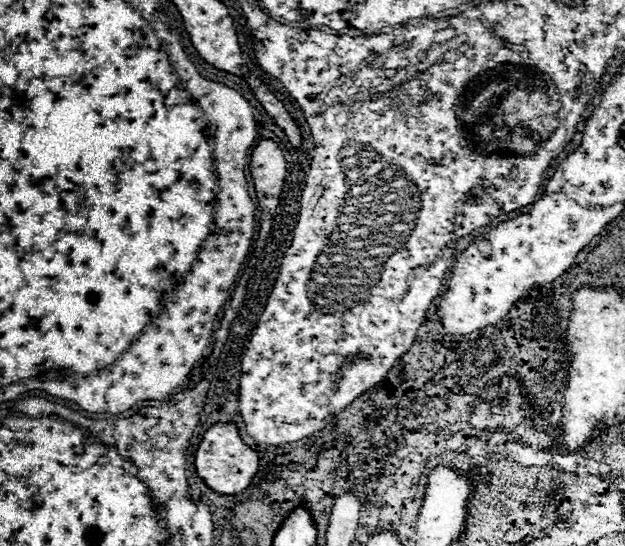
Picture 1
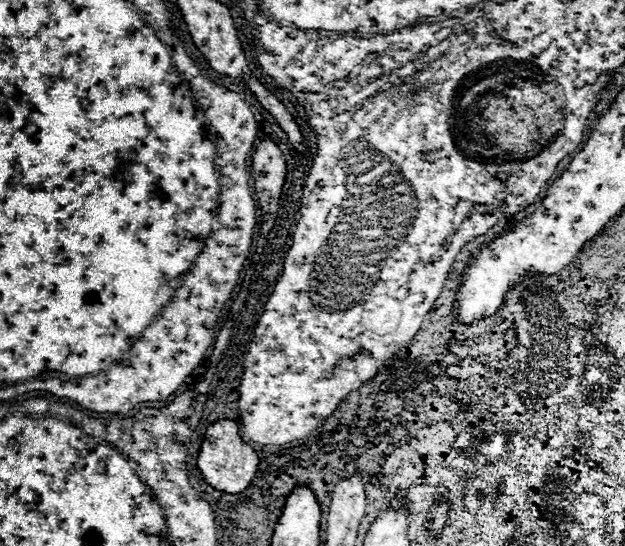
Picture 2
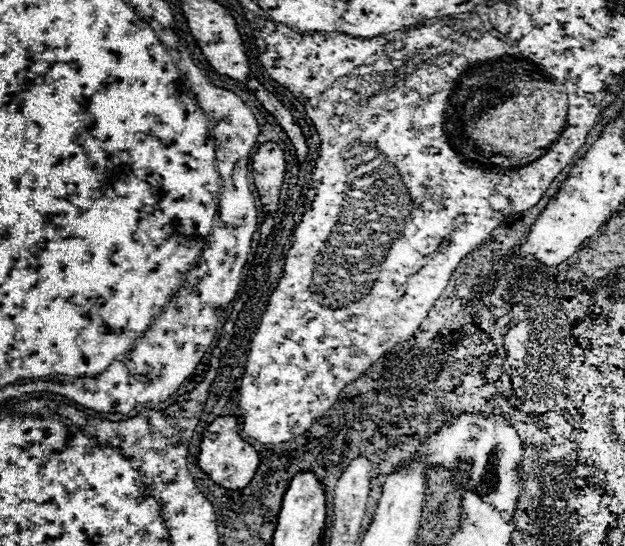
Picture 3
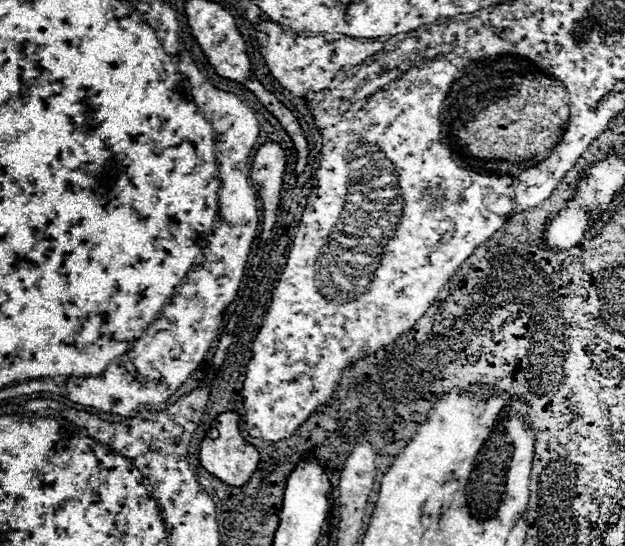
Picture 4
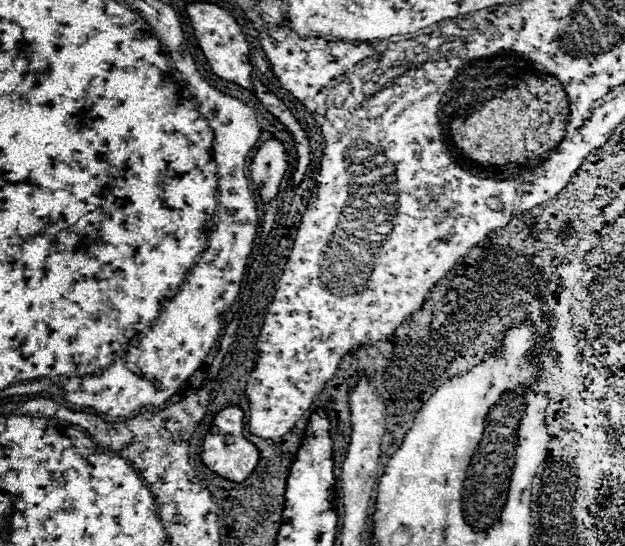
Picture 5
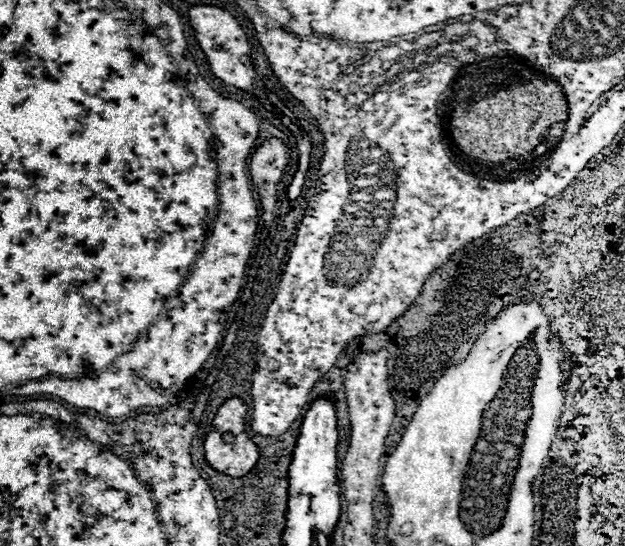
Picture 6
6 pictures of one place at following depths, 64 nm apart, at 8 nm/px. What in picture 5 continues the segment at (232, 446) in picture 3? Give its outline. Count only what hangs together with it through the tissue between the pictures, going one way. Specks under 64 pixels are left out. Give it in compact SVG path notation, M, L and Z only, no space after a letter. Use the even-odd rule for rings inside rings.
M230 406L230 408L220 410L214 416L214 426L216 426L218 432L216 432L216 436L206 436L204 438L202 452L200 452L206 468L216 472L218 476L230 480L230 482L242 482L254 470L254 466L260 460L260 454L258 454L256 446L250 444L242 434L242 426L244 426L242 420L244 420L244 412L238 406Z

